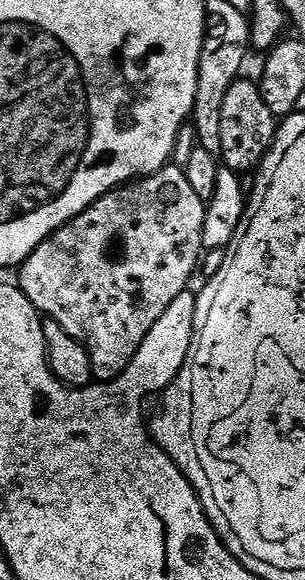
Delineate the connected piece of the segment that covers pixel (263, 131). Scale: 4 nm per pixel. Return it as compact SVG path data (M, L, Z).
M246 76L237 78L227 88L223 99L222 116L220 117L220 143L222 150L219 158L223 166L229 170L242 172L242 170L256 171L261 159L272 147L273 138L279 129L279 118L263 104L260 85Z

